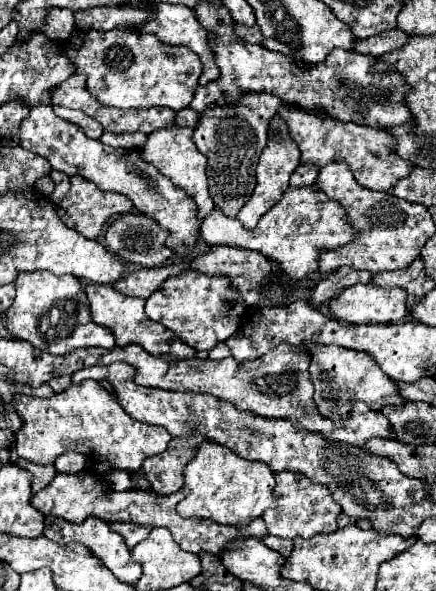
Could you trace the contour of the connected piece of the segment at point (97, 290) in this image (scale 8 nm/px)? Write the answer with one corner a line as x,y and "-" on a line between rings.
86,284
84,286
84,294
90,302
90,316
94,322
98,322
100,326
108,328
114,334
116,346
128,346
128,344
138,344
142,346
146,352
160,356
162,352
162,344
166,342
166,354
170,354
170,344
174,342
174,334
170,334
170,330
166,330
164,326
158,326
156,322
150,322
144,314
144,300
142,298
130,298
130,296
122,296
116,294
116,290
112,286
94,286
94,284

